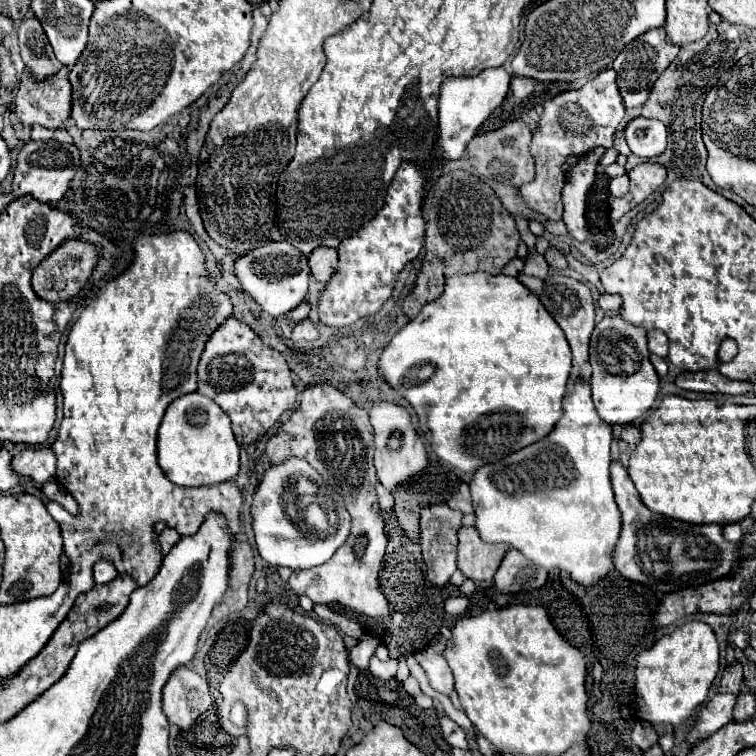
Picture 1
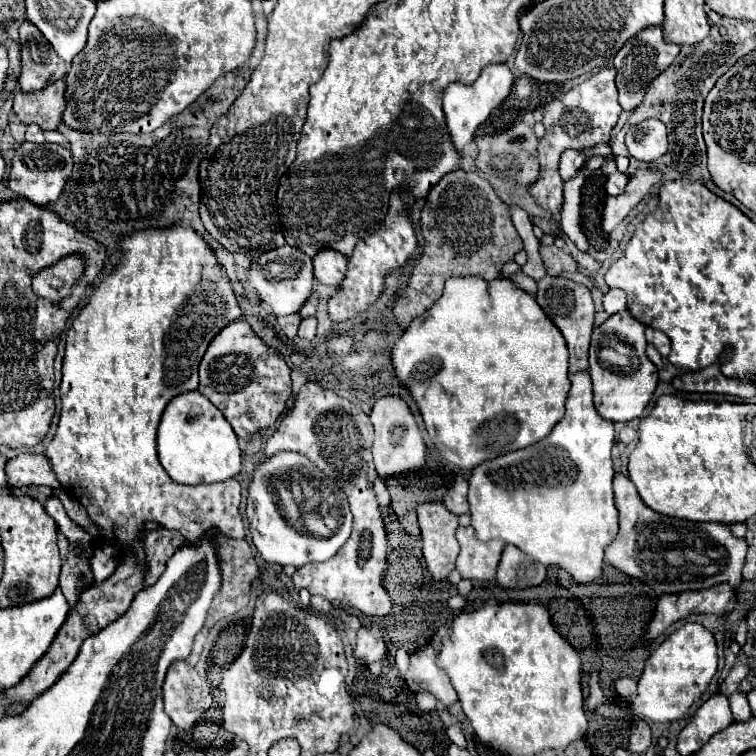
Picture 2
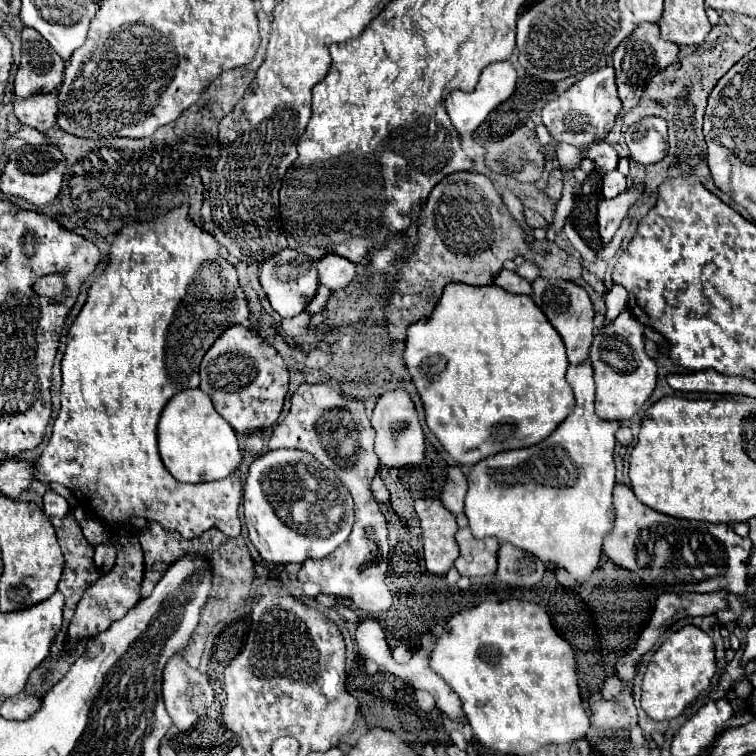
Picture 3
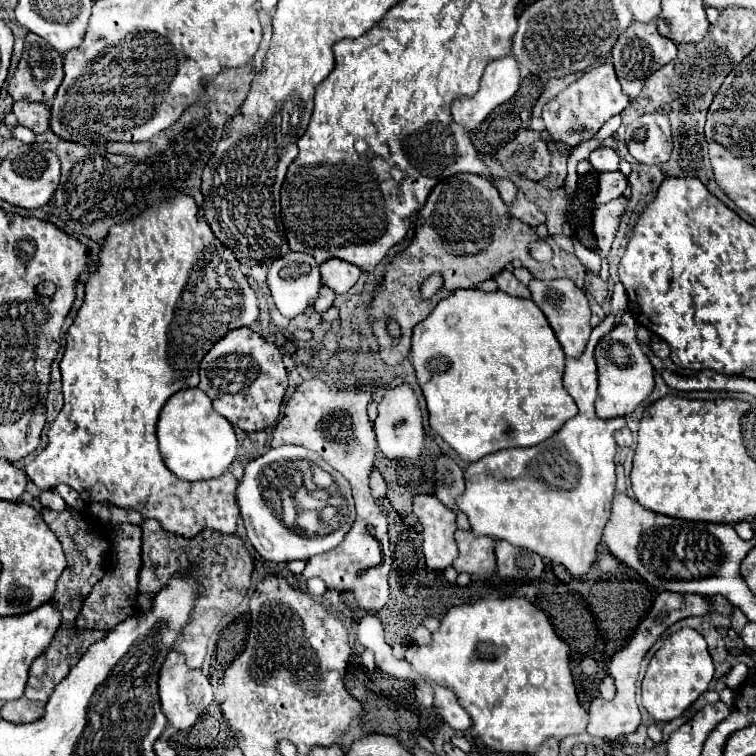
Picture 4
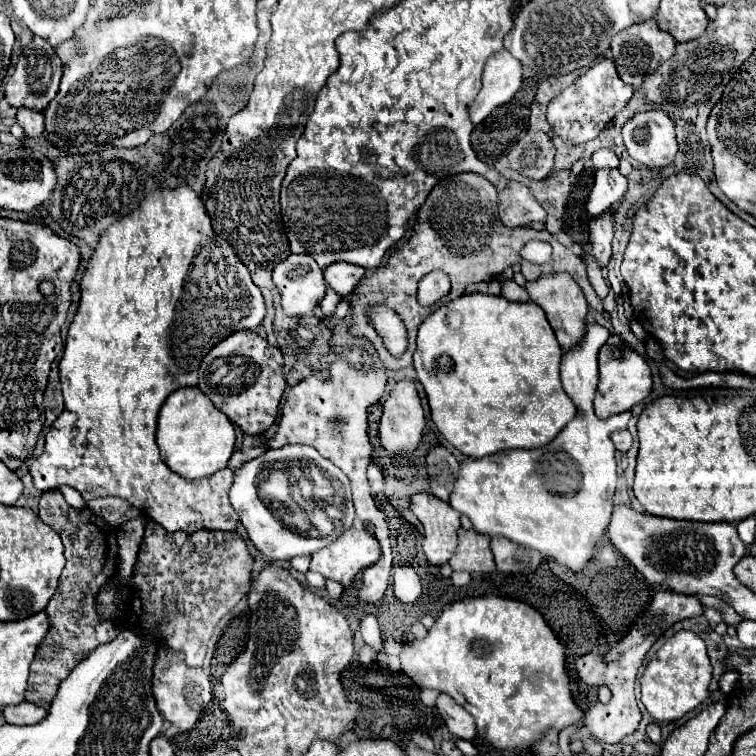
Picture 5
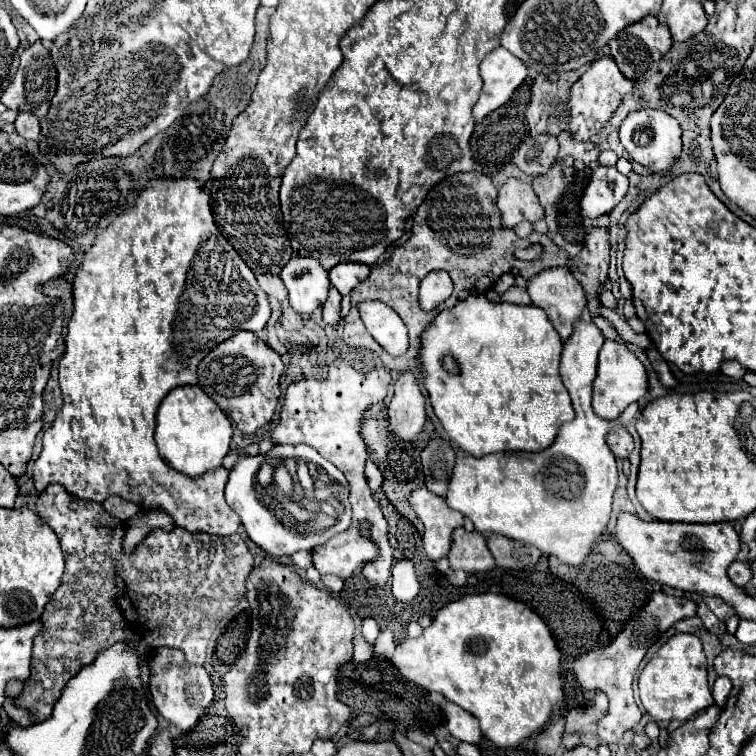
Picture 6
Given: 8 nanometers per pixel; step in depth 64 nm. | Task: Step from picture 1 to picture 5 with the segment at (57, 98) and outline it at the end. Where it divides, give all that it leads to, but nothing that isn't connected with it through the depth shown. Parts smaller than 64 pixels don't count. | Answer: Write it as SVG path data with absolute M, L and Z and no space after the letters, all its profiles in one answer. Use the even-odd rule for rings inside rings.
M18 108L16 120L30 138L40 136L44 132L44 112L36 112L32 108Z

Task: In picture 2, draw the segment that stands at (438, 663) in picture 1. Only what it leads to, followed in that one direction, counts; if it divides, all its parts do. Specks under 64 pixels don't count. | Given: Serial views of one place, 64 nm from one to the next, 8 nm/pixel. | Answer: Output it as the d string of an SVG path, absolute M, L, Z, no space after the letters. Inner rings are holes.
M431 645L414 651L411 655L410 670L407 671L405 679L434 694L436 700L440 700L444 706L456 702L456 690L452 688L452 682L448 680L446 672L442 672L442 668L438 666L438 654Z

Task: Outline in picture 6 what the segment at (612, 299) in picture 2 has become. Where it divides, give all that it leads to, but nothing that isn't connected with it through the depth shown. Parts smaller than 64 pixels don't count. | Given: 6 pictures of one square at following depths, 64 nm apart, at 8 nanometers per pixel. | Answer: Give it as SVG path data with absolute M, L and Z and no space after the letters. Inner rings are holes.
M582 320L576 322L572 338L564 344L560 376L572 398L576 418L560 428L552 446L536 454L498 452L484 458L458 456L446 494L448 506L470 518L478 532L502 534L532 544L574 568L584 562L610 520L618 472L616 458L606 444L606 434L616 426L626 426L638 412L638 404L632 404L616 420L602 420L594 414L590 404L592 384L602 344L602 330L594 322ZM570 472L578 472L578 476L570 478Z

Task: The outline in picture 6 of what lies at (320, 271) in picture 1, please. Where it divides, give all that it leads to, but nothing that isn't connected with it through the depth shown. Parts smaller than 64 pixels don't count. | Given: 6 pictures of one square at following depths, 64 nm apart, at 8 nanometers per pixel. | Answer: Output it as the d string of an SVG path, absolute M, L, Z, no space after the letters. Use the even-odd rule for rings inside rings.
M344 262L344 264L336 264L328 276L330 276L330 284L342 294L350 294L352 288L364 280L370 274L370 266L366 264L352 264L352 262Z

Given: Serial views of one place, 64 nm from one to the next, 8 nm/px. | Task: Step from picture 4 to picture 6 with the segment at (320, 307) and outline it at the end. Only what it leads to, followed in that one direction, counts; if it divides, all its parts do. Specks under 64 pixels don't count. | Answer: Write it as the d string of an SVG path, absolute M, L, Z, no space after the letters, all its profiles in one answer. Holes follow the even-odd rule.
M330 288L328 300L322 306L322 318L326 324L338 324L340 322L340 294L336 292L336 288Z

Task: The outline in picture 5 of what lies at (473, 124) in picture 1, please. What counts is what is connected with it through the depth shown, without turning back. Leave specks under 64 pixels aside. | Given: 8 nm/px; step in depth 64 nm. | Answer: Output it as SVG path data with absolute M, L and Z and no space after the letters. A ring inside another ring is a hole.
M508 50L488 58L482 74L482 90L468 106L472 124L480 124L494 108L510 102L522 84L522 64Z

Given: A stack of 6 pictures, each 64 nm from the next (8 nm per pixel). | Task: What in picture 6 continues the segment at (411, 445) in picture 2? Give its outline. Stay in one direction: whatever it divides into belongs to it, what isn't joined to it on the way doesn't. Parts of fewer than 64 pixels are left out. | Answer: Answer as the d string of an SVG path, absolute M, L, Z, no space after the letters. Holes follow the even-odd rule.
M402 374L394 384L394 396L388 404L388 430L410 442L426 422L424 396L414 374Z

